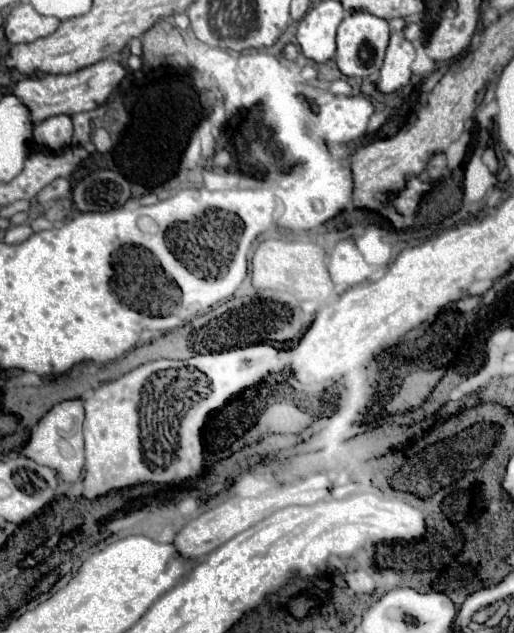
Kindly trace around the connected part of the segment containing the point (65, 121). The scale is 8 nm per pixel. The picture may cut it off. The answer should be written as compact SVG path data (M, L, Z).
M65 114L51 116L51 118L43 120L41 124L33 126L35 142L53 150L53 152L59 152L65 146L69 146L71 134L73 134L73 124L71 124L71 118Z

